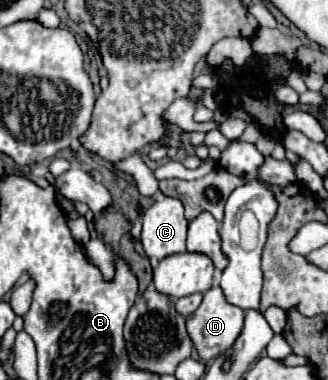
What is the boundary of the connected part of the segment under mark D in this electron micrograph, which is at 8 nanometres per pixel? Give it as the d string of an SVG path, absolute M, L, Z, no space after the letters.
M215 270L212 287L204 293L204 301L200 303L200 307L190 313L186 317L186 327L188 327L188 335L198 351L198 355L208 361L208 359L214 359L218 357L220 353L228 351L234 341L238 339L238 335L242 333L244 329L244 311L242 309L236 309L236 305L230 305L222 293L220 287L221 271Z

